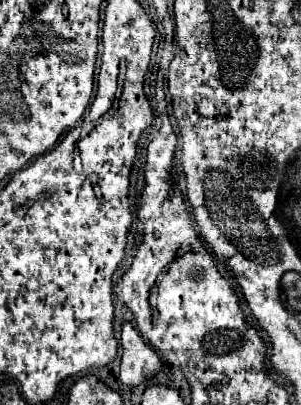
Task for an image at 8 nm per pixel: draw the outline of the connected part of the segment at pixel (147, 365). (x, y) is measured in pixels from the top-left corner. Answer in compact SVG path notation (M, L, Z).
M123 322L121 328L121 348L121 382L125 386L139 386L161 370L159 354L145 344L129 322Z

